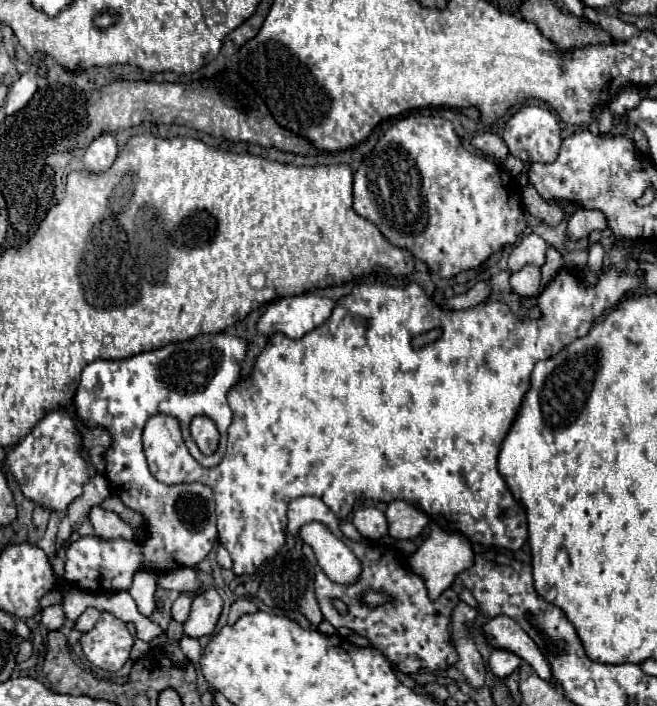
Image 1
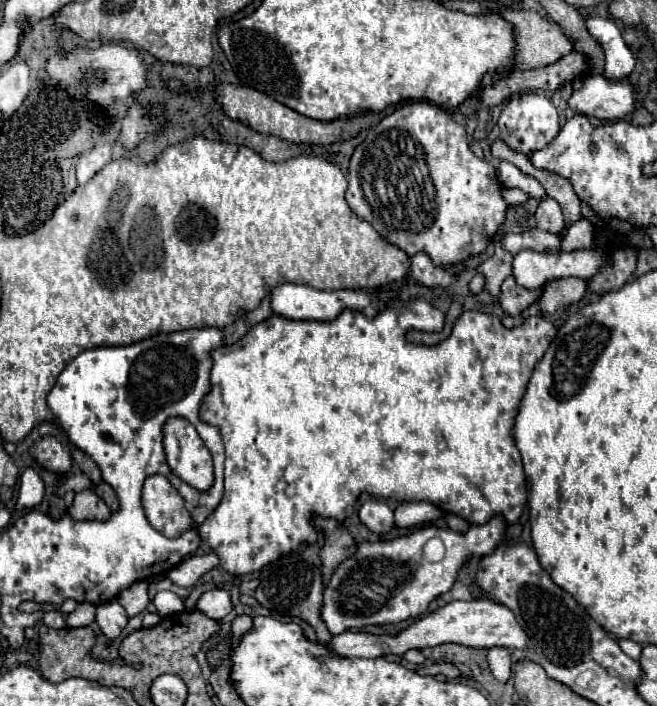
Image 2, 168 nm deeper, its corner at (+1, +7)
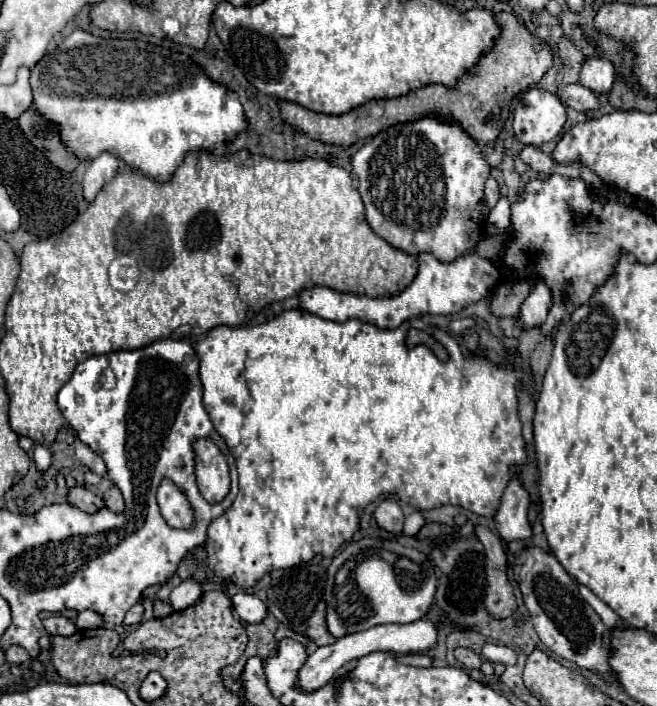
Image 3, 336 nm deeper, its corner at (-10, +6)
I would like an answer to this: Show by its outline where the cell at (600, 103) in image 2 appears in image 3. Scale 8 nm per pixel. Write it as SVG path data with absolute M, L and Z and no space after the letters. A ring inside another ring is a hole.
M568 84L568 86L564 88L560 100L562 100L566 106L578 110L580 114L586 114L586 112L590 112L590 110L598 110L598 108L600 108L598 94L592 92L592 90L588 90L588 88L584 88L582 84Z

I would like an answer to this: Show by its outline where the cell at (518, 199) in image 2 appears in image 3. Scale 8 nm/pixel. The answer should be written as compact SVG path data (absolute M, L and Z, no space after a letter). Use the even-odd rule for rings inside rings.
M488 178L488 182L486 182L486 188L484 188L484 200L486 200L486 204L490 206L490 208L494 208L496 206L496 202L500 200L500 184L494 180L494 178Z

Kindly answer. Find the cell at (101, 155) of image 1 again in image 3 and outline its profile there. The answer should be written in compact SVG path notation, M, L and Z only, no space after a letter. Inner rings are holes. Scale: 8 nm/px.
M104 152L100 154L98 158L94 158L90 162L90 166L86 168L86 174L84 174L84 198L88 202L92 202L92 198L96 196L96 192L118 172L118 158L110 152Z

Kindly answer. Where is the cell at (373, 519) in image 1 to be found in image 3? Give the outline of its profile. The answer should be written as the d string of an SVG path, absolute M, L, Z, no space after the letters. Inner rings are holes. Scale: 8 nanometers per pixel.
M384 500L380 502L380 506L376 508L374 512L374 518L378 522L380 528L384 528L386 532L402 532L404 528L404 516L402 516L402 510L400 506L394 502L394 500Z

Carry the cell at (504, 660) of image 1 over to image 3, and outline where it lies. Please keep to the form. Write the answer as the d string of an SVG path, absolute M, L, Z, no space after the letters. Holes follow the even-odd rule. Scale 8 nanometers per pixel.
M486 644L482 648L482 656L490 662L500 662L500 664L506 664L506 666L512 666L516 664L516 652L508 646L496 646L496 644Z

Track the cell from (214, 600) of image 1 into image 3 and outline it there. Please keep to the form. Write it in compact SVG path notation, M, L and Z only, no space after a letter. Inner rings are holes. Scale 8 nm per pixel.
M246 592L234 594L232 604L244 622L262 622L266 618L266 612L268 612L268 608L264 606L264 602L258 596L246 594Z

